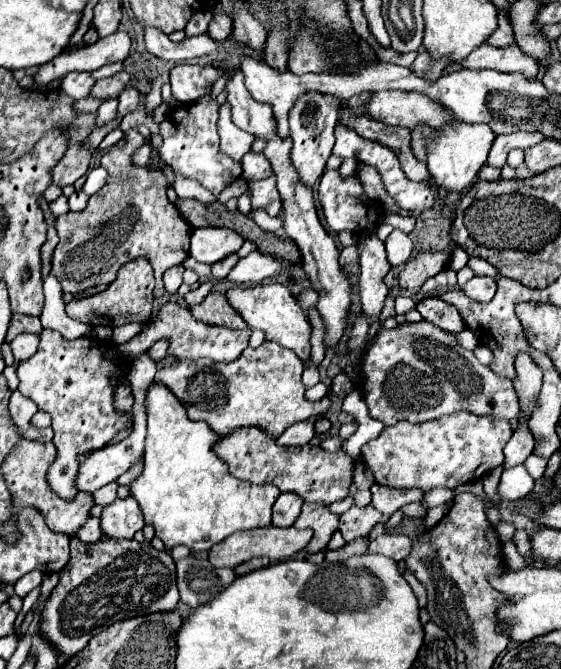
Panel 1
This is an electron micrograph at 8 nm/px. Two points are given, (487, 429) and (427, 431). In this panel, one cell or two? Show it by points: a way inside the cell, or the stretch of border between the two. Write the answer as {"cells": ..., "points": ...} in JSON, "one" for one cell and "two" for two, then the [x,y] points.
{"cells":"one","points":[[457,430]]}

